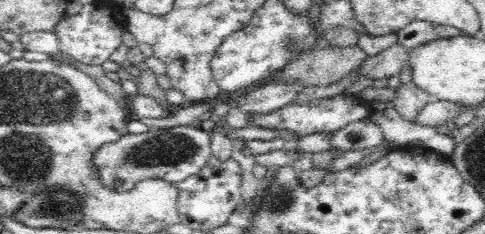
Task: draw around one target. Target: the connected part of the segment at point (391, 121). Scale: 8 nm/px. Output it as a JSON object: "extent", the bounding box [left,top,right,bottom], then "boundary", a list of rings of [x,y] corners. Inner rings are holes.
{"extent":[368,102,458,155],"boundary":[[[372,102],[368,118],[377,123],[387,141],[396,147],[421,144],[441,154],[451,155],[458,141],[446,134],[440,134],[434,126],[418,125],[401,118],[392,102]]]}

